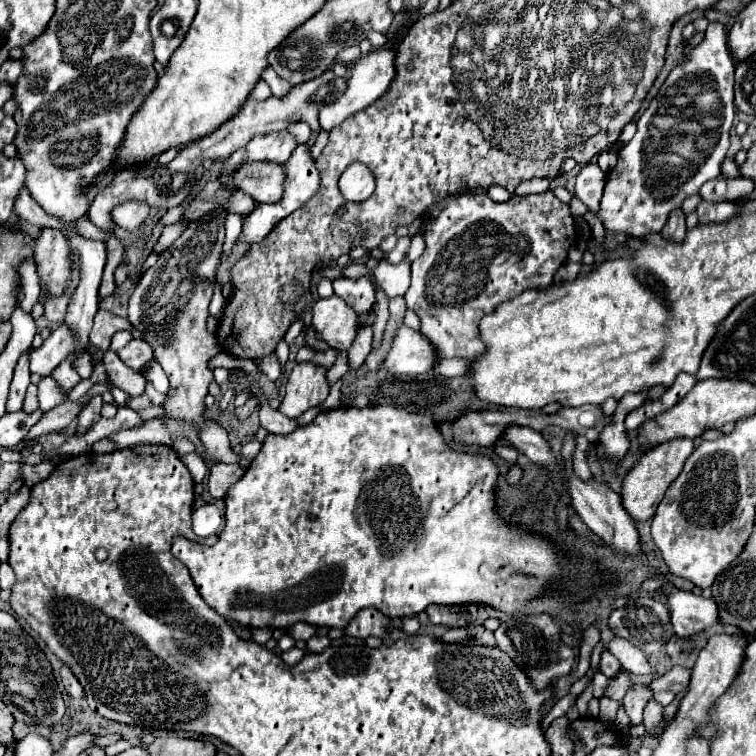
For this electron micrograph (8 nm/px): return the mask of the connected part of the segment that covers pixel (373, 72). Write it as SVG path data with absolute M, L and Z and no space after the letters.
M375 49L367 57L357 59L353 69L351 69L351 73L349 73L345 93L335 103L325 105L319 111L319 125L321 125L321 129L329 133L333 127L343 123L347 117L351 117L351 115L363 111L365 107L369 107L373 101L377 101L389 89L393 77L395 77L395 53L393 51L389 51L389 49Z

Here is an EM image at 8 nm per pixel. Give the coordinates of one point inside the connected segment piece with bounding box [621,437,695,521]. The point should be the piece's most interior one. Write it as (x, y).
(644, 486)

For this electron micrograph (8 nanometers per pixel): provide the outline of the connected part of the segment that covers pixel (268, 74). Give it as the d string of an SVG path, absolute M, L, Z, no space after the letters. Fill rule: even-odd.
M267 67L267 71L263 73L263 79L267 81L268 85L271 85L271 91L274 96L283 97L290 91L291 85L287 81L283 81L275 71L273 67Z

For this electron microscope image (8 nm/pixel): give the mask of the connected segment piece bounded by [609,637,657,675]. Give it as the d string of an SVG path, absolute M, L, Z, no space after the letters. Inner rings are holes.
M615 637L611 643L609 643L609 651L621 661L623 669L629 671L629 673L635 673L635 675L655 675L657 671L651 667L647 655L635 647L633 643L629 643L627 639L621 639L621 637Z

